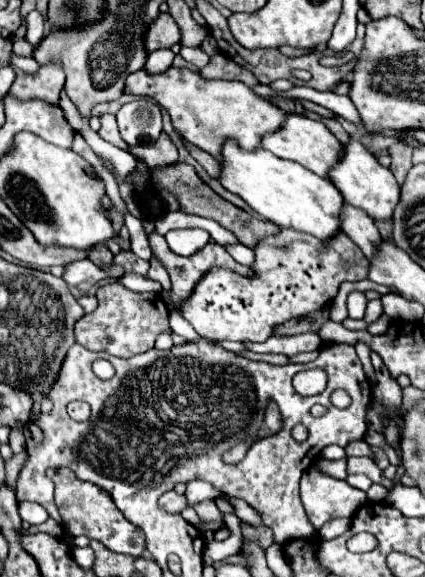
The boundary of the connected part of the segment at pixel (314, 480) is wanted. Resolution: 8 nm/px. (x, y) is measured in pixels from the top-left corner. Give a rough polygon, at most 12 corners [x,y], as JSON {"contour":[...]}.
{"contour":[[309,468],[301,502],[313,528],[355,514],[367,496]]}

